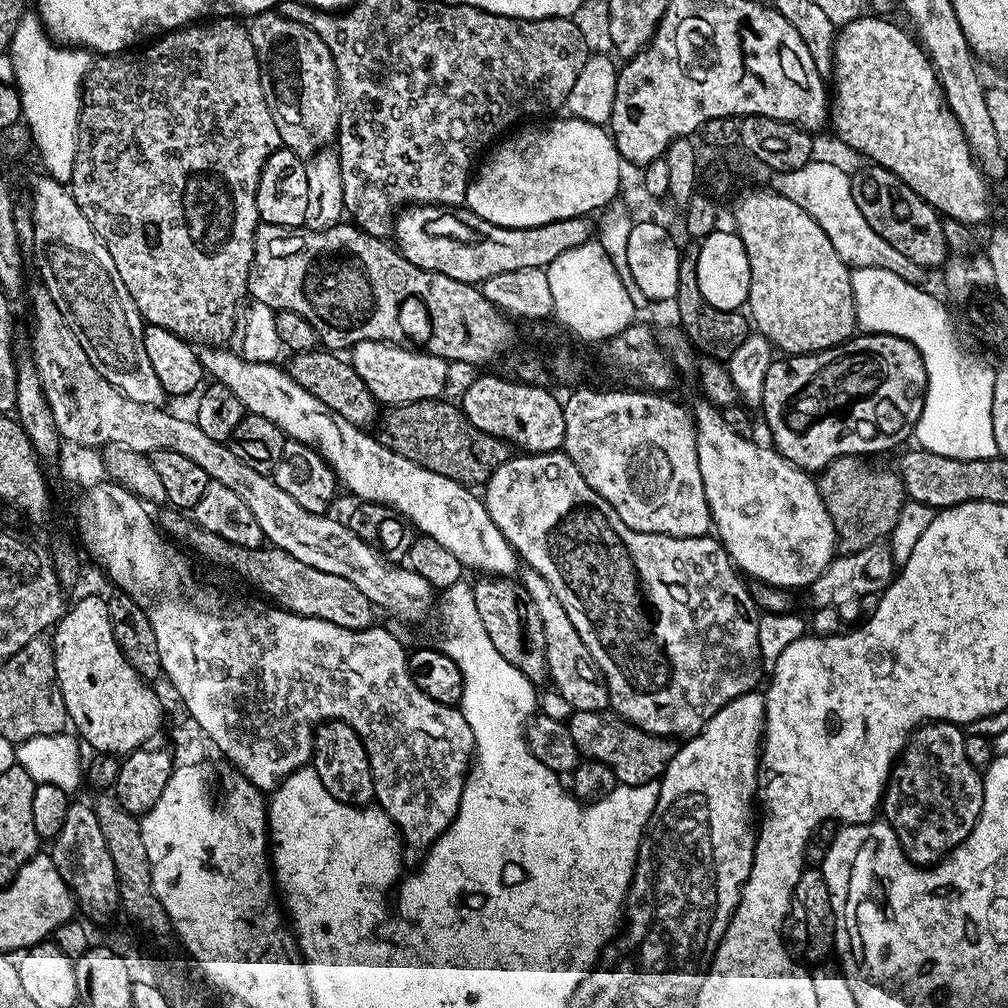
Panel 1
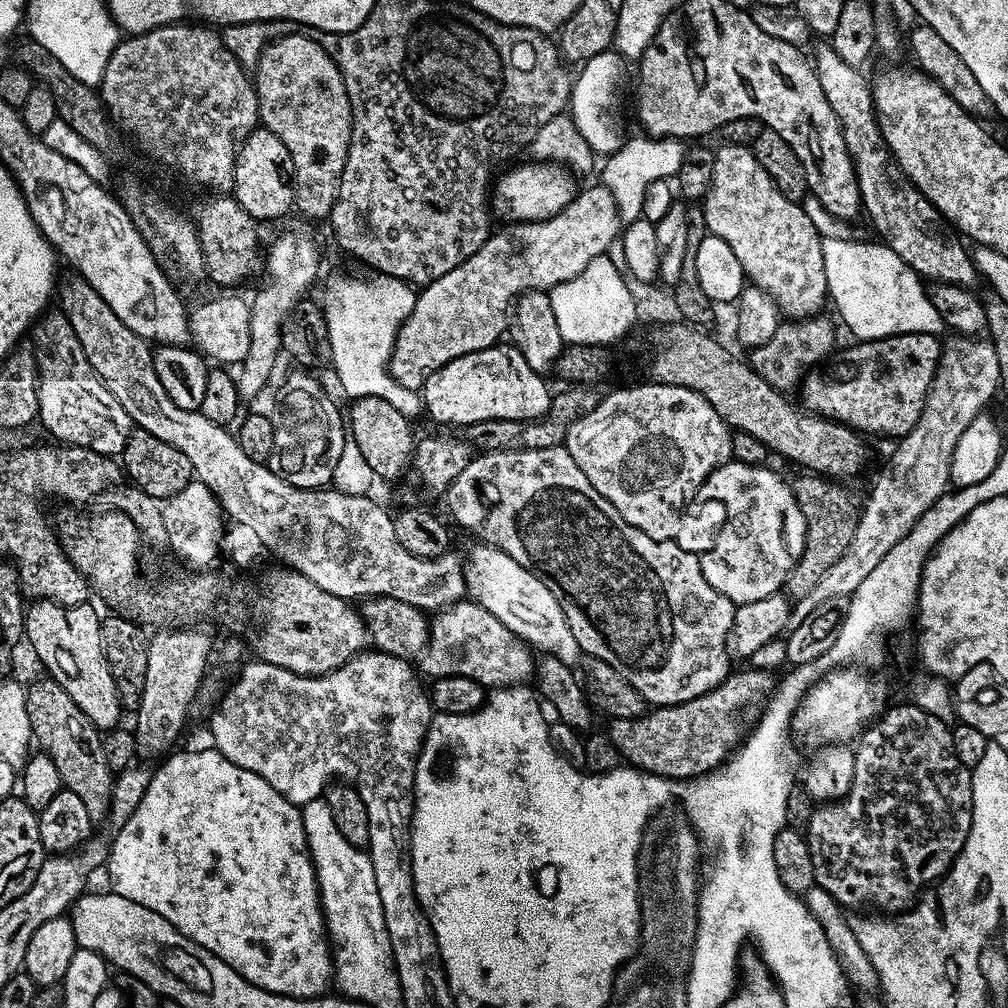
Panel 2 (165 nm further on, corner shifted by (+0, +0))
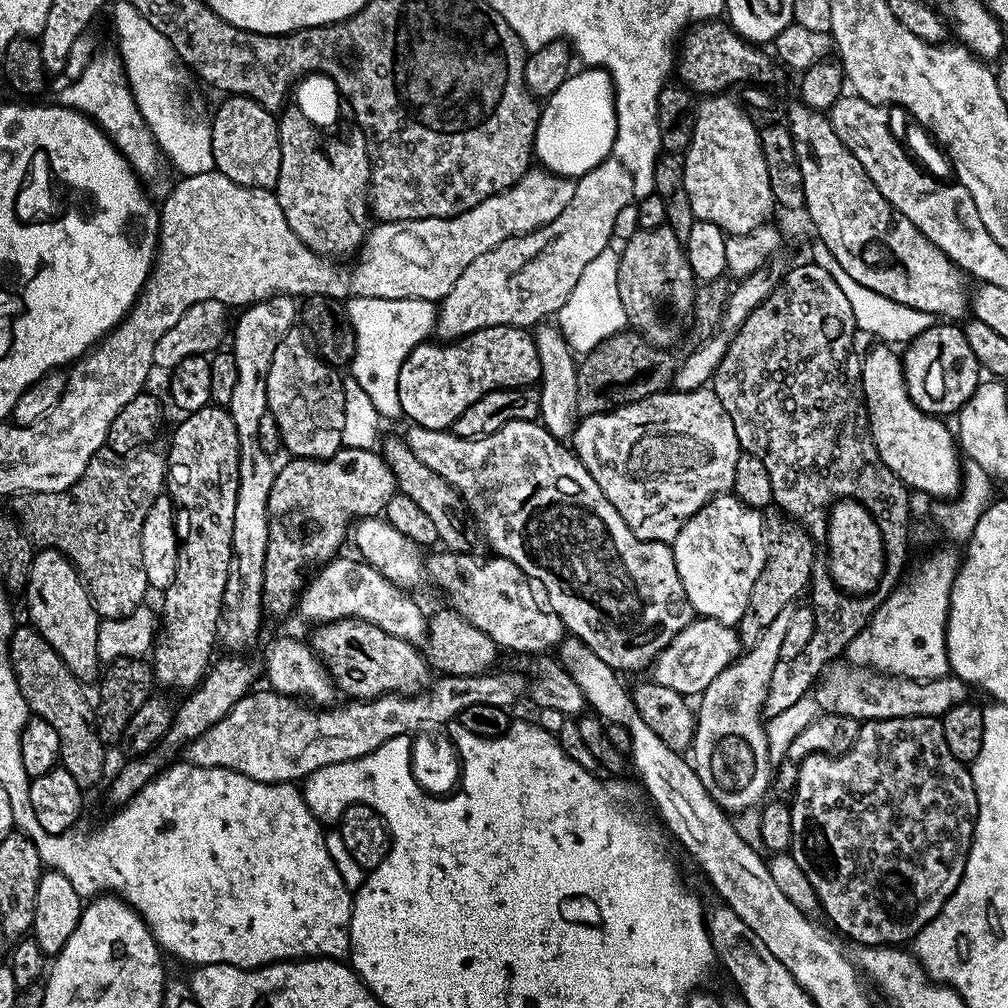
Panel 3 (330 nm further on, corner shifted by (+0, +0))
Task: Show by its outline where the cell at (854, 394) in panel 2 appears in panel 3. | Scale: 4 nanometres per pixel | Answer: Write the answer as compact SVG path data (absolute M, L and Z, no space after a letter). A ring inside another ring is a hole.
M952 322L933 323L925 332L909 340L902 352L902 363L914 406L931 416L948 418L951 412L952 415L959 413L982 383L982 369L978 358L974 358L974 350L970 350L970 342L966 342L964 329Z

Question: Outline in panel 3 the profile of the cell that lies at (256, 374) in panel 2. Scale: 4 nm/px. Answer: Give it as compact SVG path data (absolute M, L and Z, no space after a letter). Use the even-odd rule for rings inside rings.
M273 296L249 305L232 330L238 381L227 409L234 418L239 438L239 482L234 506L232 556L217 622L217 639L230 652L242 652L255 638L263 615L265 552L269 540L268 502L276 477L273 457L258 445L258 425L268 414L266 378L274 352L298 318L297 301L290 296Z

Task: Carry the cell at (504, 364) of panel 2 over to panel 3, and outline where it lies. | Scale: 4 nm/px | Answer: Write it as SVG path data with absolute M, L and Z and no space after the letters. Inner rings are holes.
M490 326L479 328L461 340L441 346L423 342L402 362L398 372L398 399L405 417L422 428L451 429L452 423L482 394L496 388L526 388L540 378L538 350L527 328ZM444 347L444 348L439 348Z

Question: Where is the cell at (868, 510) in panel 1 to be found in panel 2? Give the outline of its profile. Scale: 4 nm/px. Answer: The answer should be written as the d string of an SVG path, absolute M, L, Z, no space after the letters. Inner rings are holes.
M800 474L797 480L791 481L795 501L798 502L802 516L806 519L807 538L804 552L788 576L786 592L789 597L799 598L810 594L815 583L826 574L826 570L830 570L830 566L842 555L846 546L850 546L850 538L854 538L858 504L836 484L839 483L833 479L815 474Z

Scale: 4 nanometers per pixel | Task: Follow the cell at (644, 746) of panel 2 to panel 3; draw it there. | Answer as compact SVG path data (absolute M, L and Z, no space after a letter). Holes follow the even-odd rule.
M817 549L811 566L812 599L814 610L814 630L804 652L794 658L780 659L770 678L768 692L764 696L762 709L765 717L781 714L799 699L809 695L828 664L845 655L845 649L855 636L865 627L867 618L877 605L875 595L851 595L836 585L831 572L831 554L827 549Z

